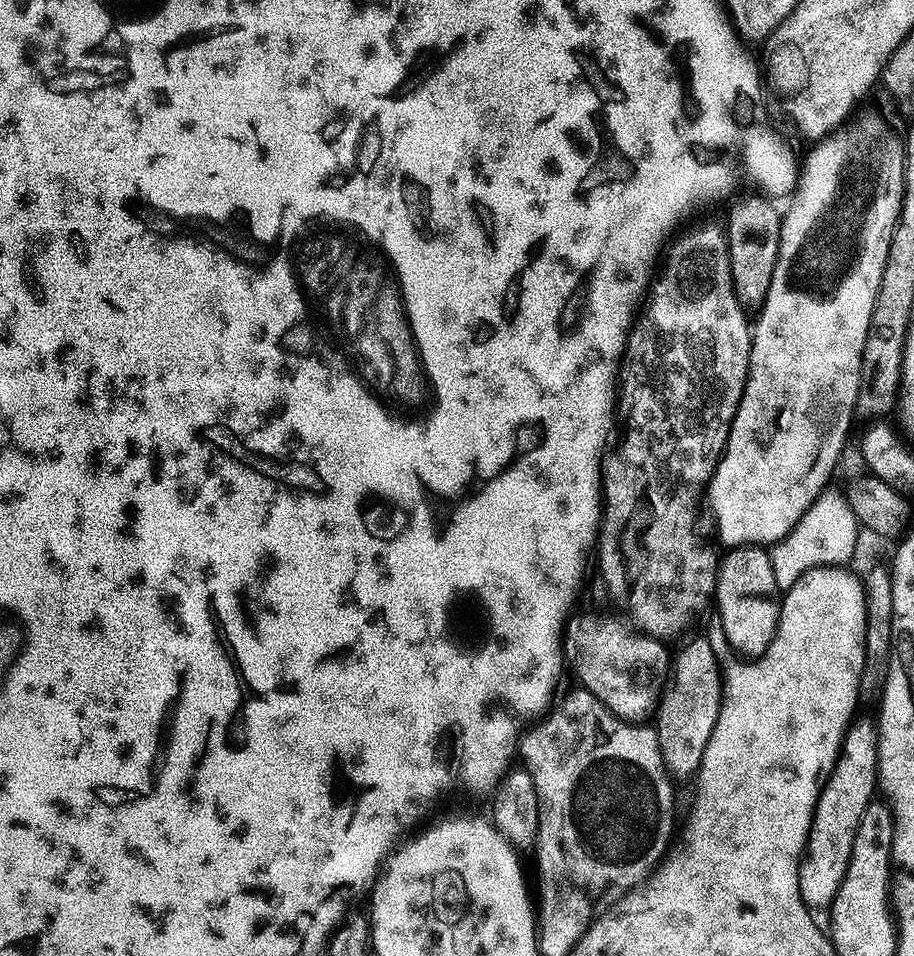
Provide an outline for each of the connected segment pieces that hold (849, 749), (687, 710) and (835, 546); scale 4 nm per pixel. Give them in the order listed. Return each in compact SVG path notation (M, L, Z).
M859 722L853 723L849 727L848 732L844 735L844 744L840 747L840 757L836 759L836 770L828 777L826 783L824 783L824 789L822 794L818 798L816 803L816 809L812 811L812 825L810 826L810 834L808 835L808 846L803 856L800 857L800 877L798 878L798 890L800 891L800 897L802 902L810 910L817 910L816 908L824 908L824 910L831 909L832 899L838 894L838 890L842 886L842 878L846 878L846 870L850 866L850 854L854 850L854 834L858 834L858 822L862 818L862 814L866 810L866 806L873 803L875 793L878 788L878 773L876 771L876 738L878 732L875 727L872 728L868 724L859 724Z
M706 640L688 643L672 662L669 686L660 699L654 714L654 727L662 752L664 768L676 782L693 779L700 769L702 754L713 733L721 710L723 677L711 644Z
M825 490L802 514L795 526L778 543L771 545L770 555L777 589L787 590L804 574L815 568L834 568L847 565L856 552L856 539L862 529L856 522L854 510L848 504L843 491Z

